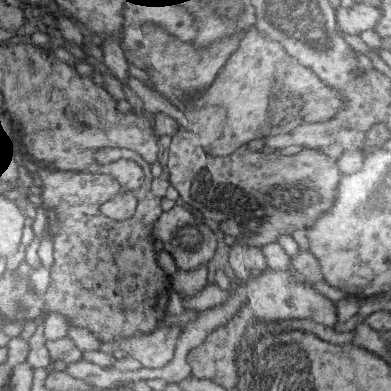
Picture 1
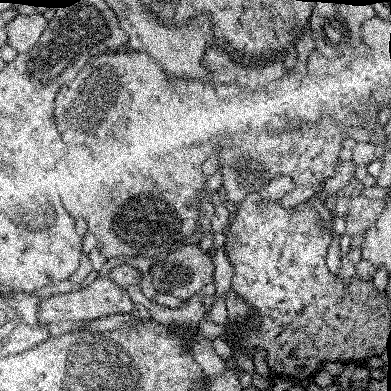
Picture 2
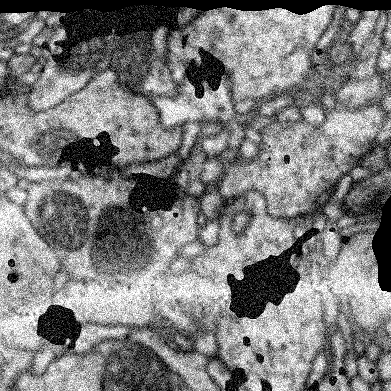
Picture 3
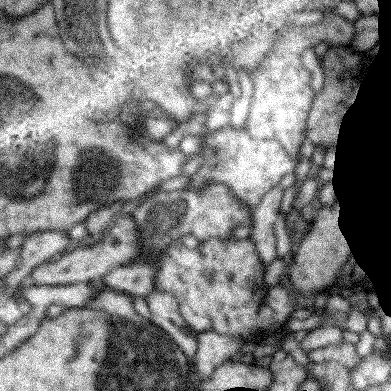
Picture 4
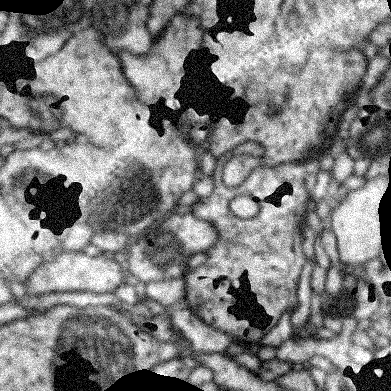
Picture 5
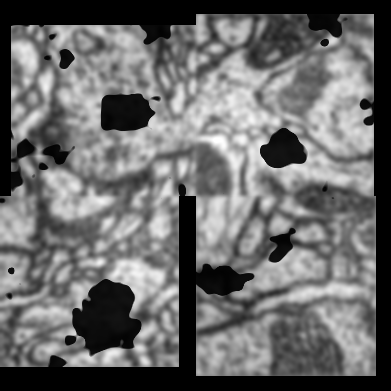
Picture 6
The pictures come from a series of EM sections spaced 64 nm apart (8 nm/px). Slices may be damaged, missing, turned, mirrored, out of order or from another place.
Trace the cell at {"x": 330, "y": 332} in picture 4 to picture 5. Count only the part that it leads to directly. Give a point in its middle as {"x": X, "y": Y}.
{"x": 272, "y": 370}

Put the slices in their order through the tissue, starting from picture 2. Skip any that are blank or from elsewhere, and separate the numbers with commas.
2, 6, 1, 5, 3, 4

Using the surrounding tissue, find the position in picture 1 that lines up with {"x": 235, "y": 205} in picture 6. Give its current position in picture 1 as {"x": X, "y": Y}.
{"x": 326, "y": 249}

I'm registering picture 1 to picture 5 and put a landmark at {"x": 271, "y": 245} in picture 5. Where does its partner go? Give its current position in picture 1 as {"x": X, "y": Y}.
{"x": 88, "y": 242}

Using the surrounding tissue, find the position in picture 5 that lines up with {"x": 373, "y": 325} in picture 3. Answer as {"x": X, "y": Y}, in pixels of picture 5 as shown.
{"x": 352, "y": 271}

